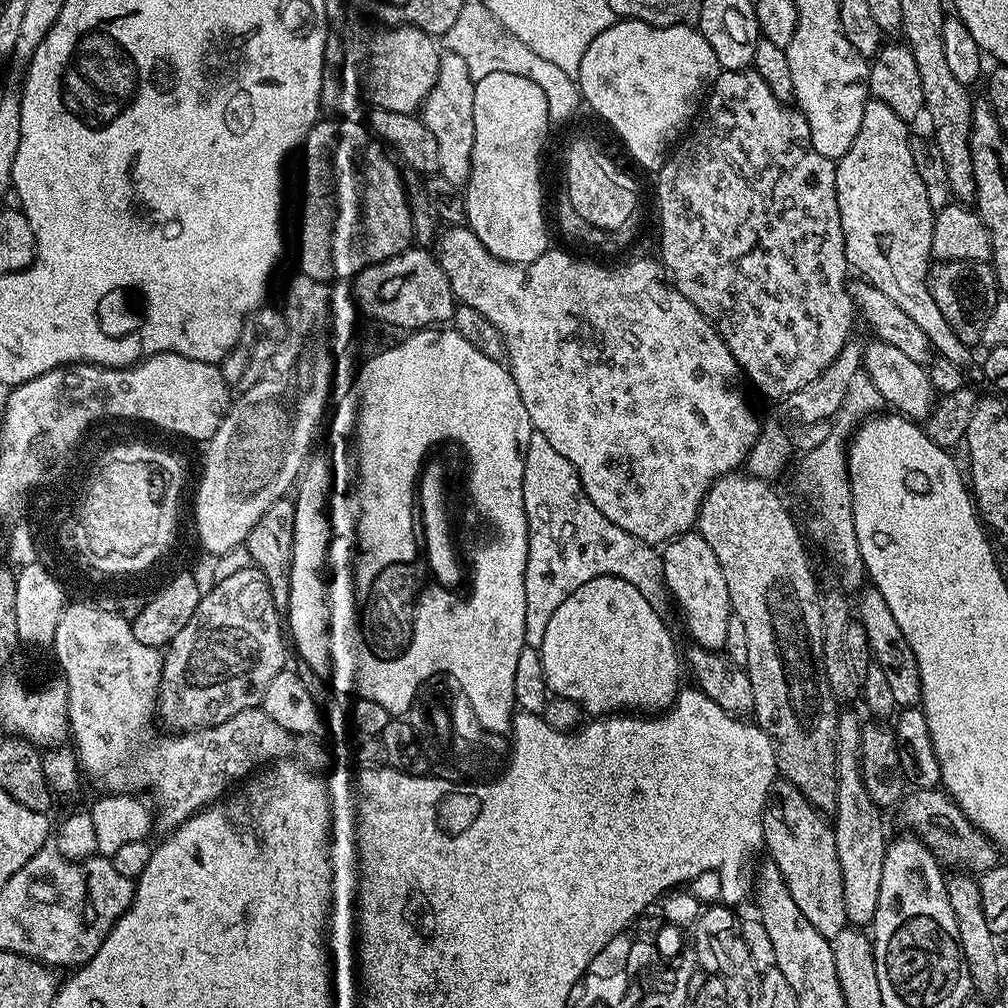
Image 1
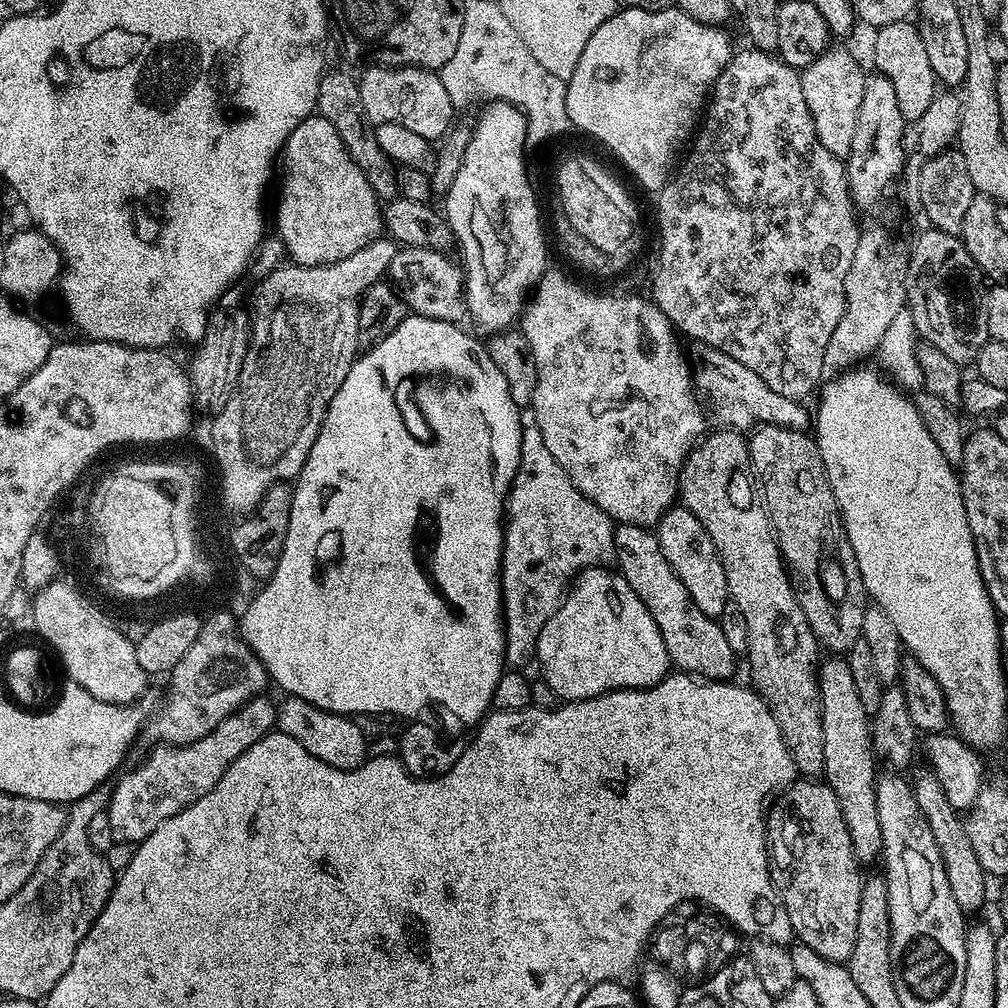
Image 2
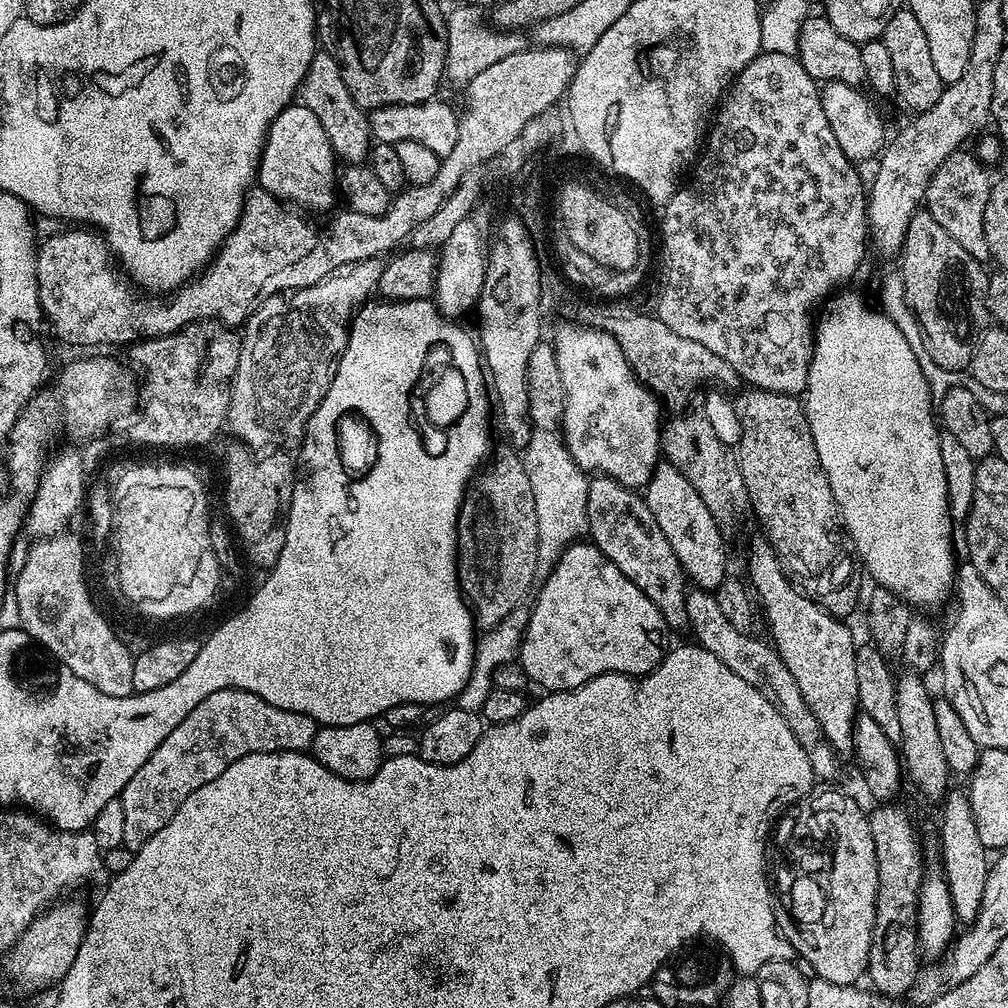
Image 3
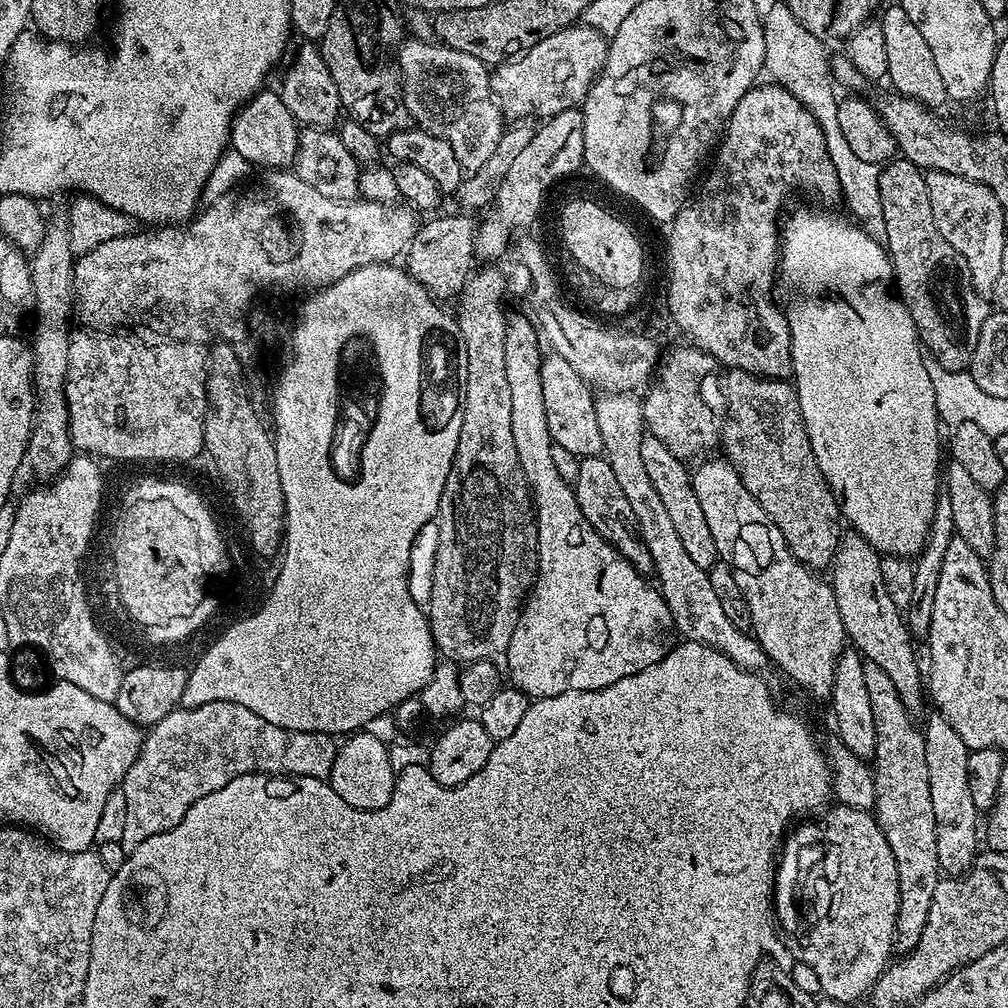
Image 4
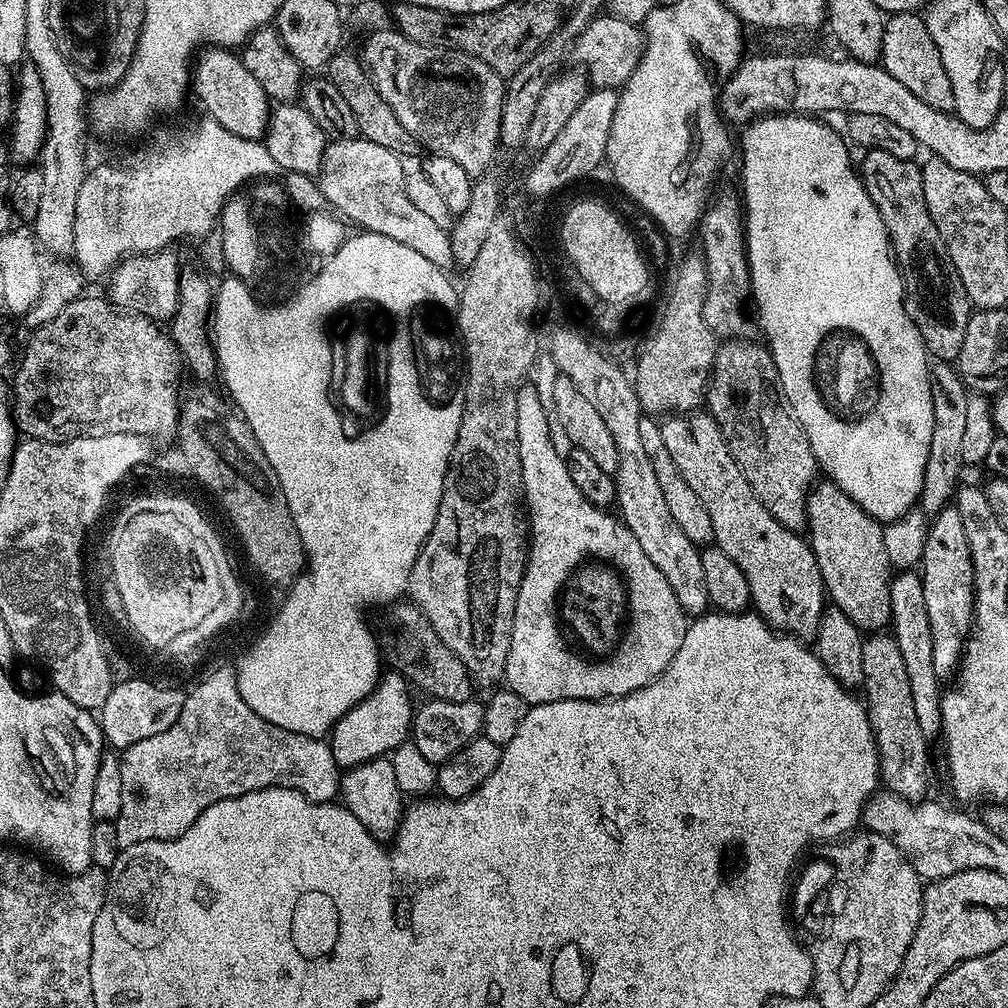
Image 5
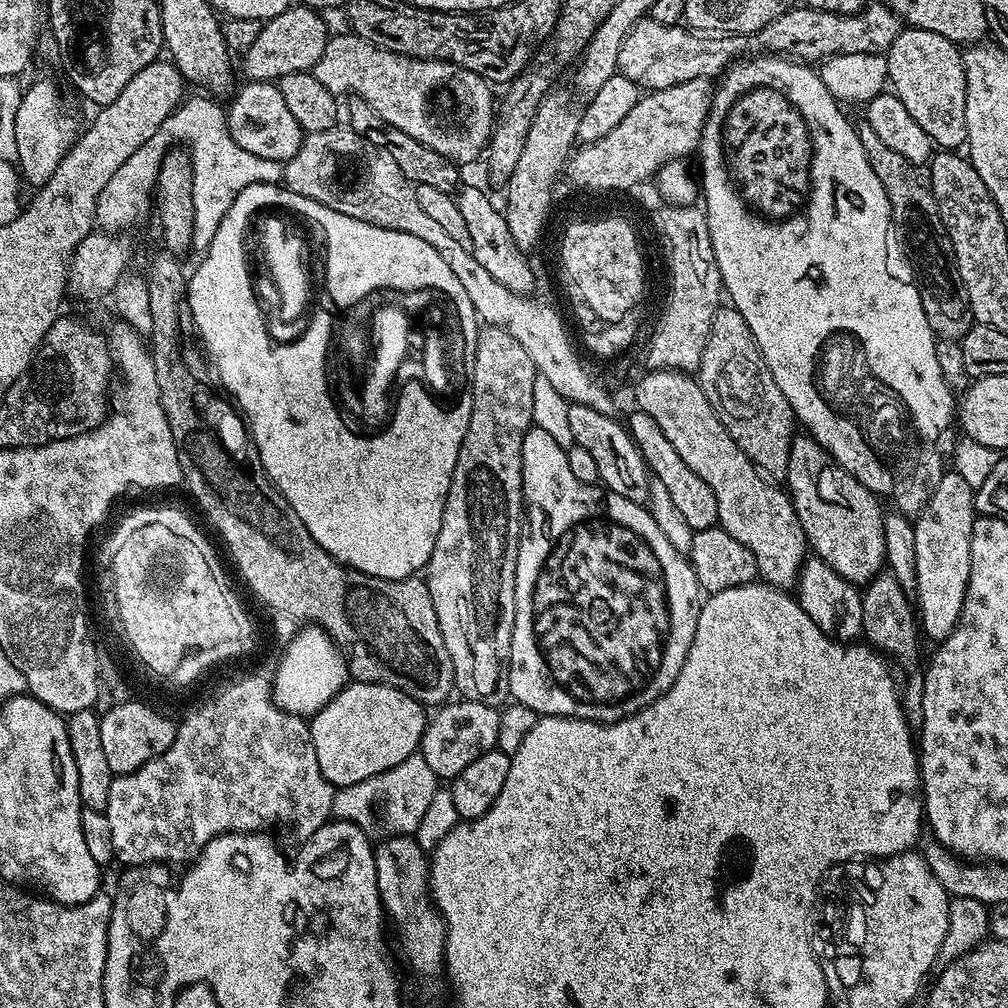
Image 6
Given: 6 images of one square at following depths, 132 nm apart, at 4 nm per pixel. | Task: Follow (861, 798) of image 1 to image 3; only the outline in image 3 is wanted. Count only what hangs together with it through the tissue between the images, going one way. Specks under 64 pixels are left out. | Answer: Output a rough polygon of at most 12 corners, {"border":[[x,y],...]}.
{"border":[[763,535],[747,583],[837,757],[851,757],[858,640]]}

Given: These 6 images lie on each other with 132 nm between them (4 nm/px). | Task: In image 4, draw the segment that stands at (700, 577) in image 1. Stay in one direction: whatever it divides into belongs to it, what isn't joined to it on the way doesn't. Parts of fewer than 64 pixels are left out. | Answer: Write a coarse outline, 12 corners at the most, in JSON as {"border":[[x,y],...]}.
{"border":[[642,438],[642,462],[686,554],[718,562],[685,461]]}

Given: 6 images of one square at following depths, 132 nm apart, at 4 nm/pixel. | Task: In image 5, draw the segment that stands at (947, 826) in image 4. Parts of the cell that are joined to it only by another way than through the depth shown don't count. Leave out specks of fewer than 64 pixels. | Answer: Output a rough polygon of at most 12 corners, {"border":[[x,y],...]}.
{"border":[[924,577],[890,582],[890,634],[902,650],[922,738],[939,741],[942,677]]}

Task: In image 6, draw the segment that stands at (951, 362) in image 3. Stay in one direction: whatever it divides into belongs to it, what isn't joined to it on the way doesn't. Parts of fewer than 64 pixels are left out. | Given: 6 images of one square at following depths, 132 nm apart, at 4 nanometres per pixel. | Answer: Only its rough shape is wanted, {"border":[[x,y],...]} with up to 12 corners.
{"border":[[885,146],[862,150],[886,190],[932,335],[974,321],[927,167]]}

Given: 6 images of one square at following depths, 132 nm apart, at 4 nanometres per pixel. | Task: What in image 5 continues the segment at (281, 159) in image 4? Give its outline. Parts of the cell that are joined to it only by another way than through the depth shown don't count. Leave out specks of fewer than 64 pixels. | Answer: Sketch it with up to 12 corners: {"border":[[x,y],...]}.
{"border":[[208,46],[194,92],[218,126],[263,141],[270,101],[235,51]]}

